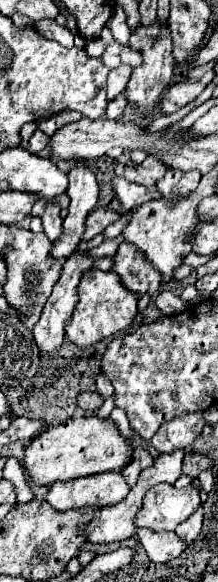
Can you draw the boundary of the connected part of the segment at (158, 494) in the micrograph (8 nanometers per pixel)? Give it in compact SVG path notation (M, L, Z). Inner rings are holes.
M161 483L145 493L143 509L135 517L135 527L147 527L153 531L175 531L197 507L201 505L195 487L177 489L175 485Z

